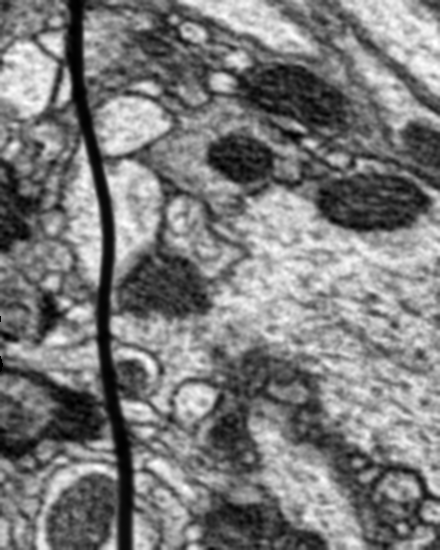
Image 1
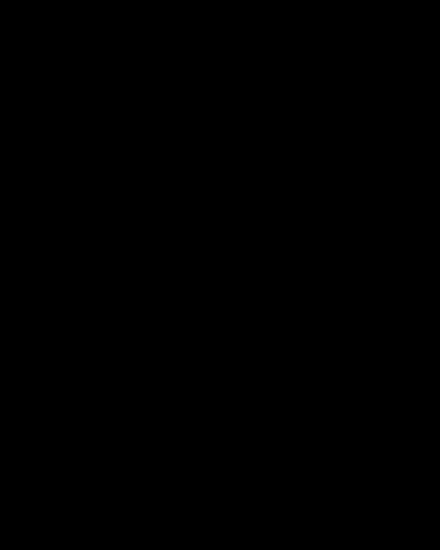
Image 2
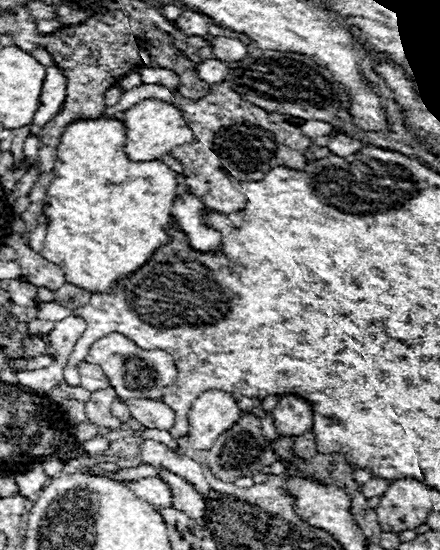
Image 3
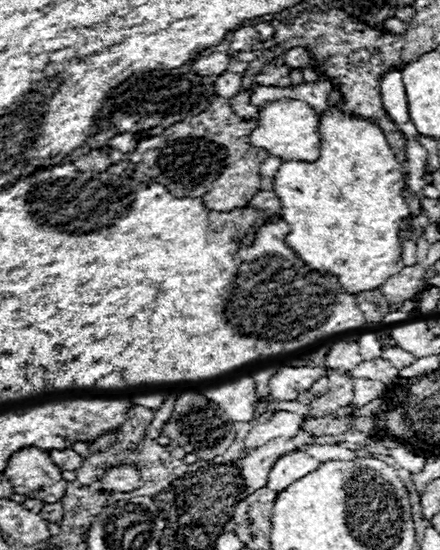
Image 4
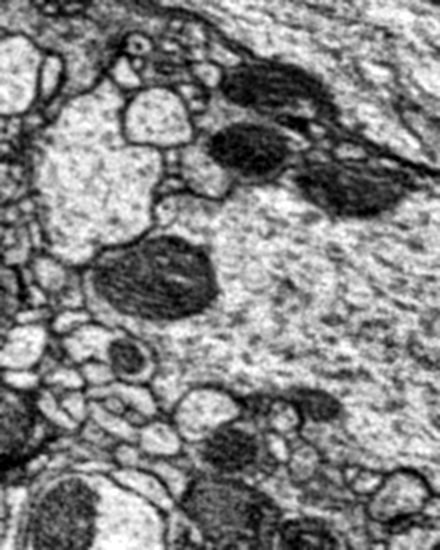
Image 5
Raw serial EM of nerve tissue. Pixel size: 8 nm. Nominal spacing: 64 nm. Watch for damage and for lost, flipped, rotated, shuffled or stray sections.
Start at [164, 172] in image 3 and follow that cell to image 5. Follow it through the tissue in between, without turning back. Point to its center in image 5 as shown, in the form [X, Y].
[94, 192]

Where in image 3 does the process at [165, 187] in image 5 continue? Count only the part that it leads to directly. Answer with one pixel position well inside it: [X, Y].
[189, 211]

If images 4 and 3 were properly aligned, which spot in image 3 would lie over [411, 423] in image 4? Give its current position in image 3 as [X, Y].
[31, 442]

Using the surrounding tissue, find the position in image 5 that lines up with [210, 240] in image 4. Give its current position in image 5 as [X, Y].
[232, 229]

